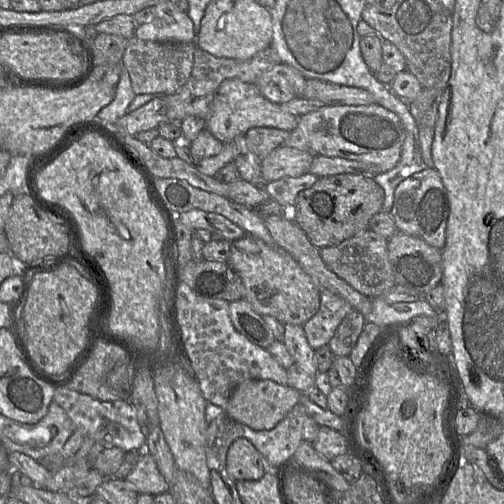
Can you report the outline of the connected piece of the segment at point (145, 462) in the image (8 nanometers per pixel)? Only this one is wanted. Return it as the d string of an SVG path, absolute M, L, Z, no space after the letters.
M145 451L125 479L135 487L139 494L155 496L170 490L169 484L158 470L154 458Z

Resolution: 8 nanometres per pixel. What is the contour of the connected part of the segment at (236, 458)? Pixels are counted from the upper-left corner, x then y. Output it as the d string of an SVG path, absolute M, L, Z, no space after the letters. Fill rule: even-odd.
M236 438L227 451L226 470L236 482L259 480L268 467L254 445L246 438Z

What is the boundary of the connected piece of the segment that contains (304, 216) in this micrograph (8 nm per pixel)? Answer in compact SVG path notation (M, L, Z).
M343 173L324 176L308 189L299 192L291 209L290 217L305 232L310 242L318 249L338 245L344 240L368 228L371 218L382 211L384 190L369 175Z

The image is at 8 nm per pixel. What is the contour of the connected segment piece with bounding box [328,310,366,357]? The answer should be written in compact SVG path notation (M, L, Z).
M357 310L344 317L328 344L334 357L350 355L365 323L364 315Z

